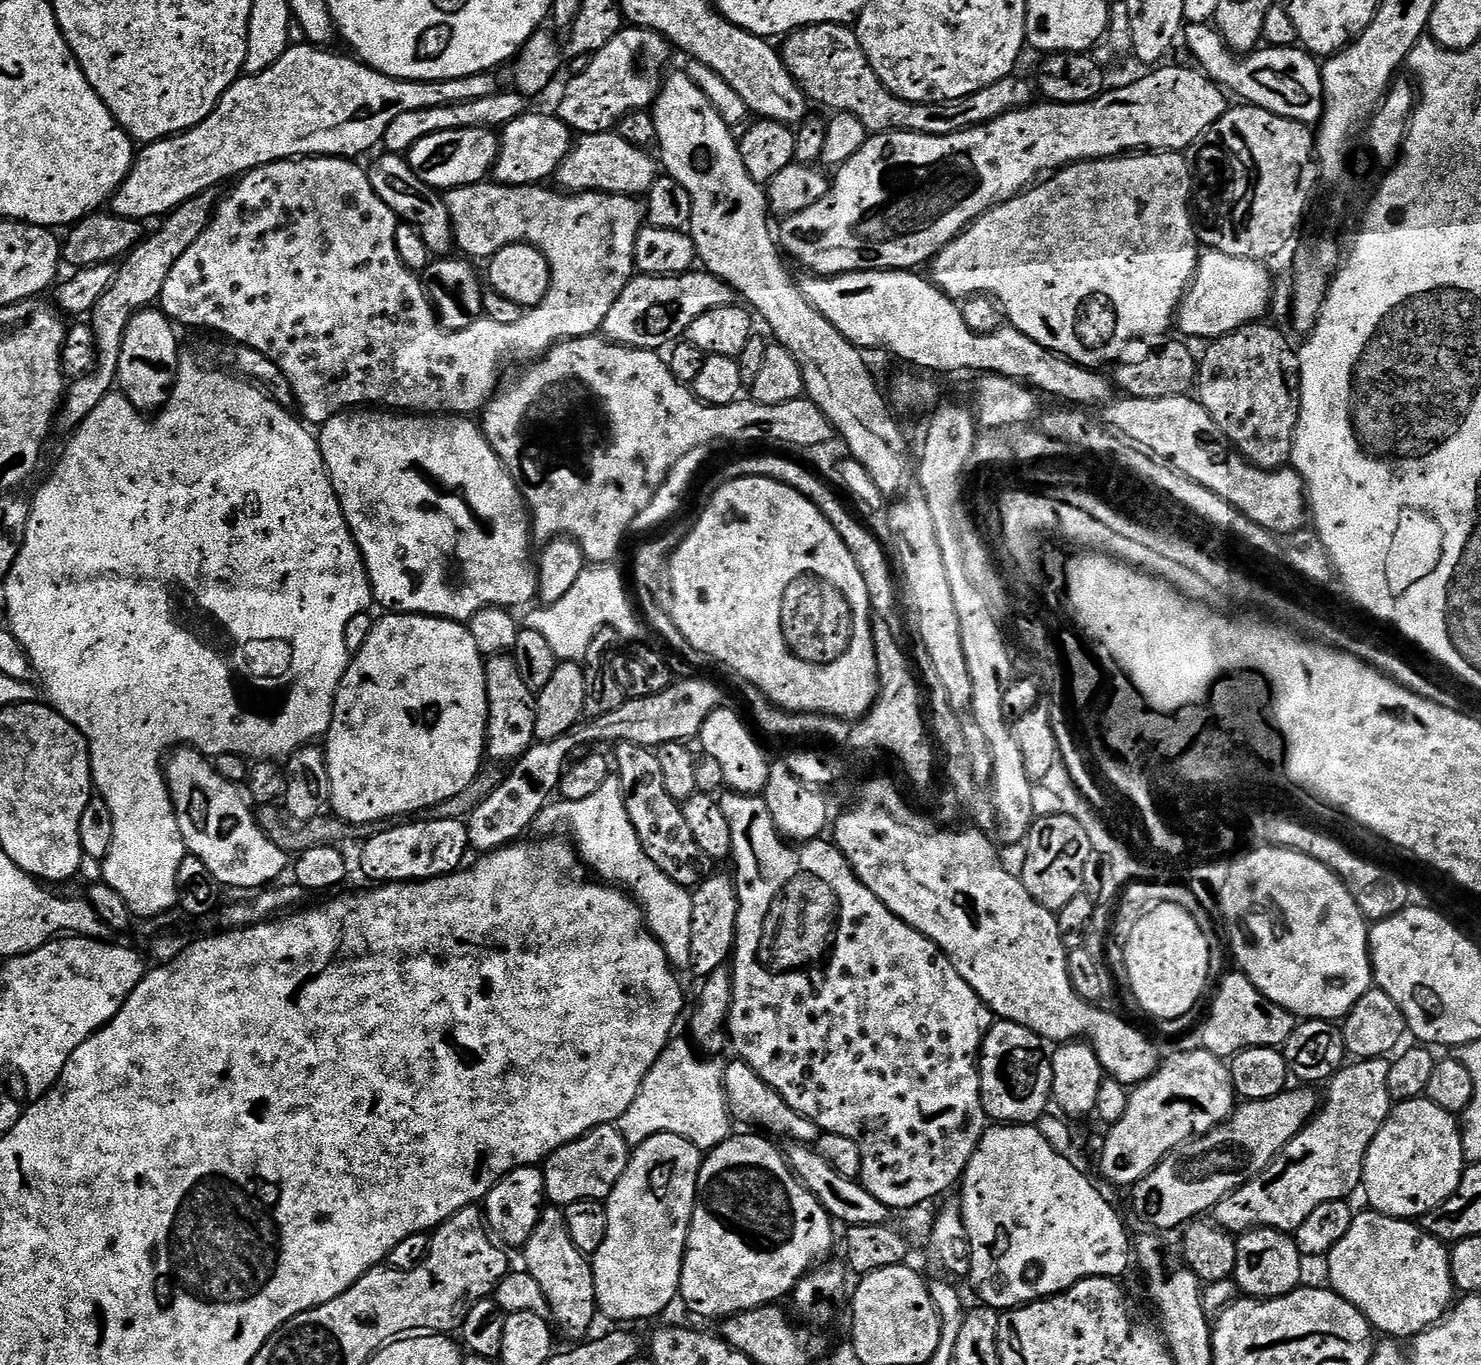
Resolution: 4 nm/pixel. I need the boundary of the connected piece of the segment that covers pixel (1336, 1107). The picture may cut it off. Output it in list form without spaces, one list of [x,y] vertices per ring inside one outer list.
[[[1387,1059],[1356,1060],[1340,1069],[1331,1080],[1327,1081],[1328,1097],[1323,1097],[1322,1107],[1309,1119],[1307,1125],[1284,1149],[1275,1156],[1268,1166],[1253,1180],[1222,1198],[1214,1209],[1214,1220],[1226,1232],[1243,1234],[1253,1228],[1277,1228],[1280,1232],[1295,1233],[1306,1218],[1322,1202],[1334,1202],[1351,1197],[1351,1192],[1361,1187],[1364,1179],[1364,1159],[1370,1142],[1382,1130],[1388,1121],[1394,1102],[1386,1086],[1386,1077],[1390,1075],[1390,1063]]]

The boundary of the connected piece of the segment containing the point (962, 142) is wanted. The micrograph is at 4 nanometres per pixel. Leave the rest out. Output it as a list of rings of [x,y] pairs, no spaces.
[[[1160,66],[1149,71],[1152,72],[1149,76],[1144,76],[1141,80],[1134,81],[1133,84],[1124,84],[1121,88],[1109,87],[1101,96],[1090,102],[1082,102],[1081,104],[1036,102],[1027,108],[1020,108],[1016,112],[1002,114],[998,118],[994,118],[989,124],[979,128],[967,128],[954,134],[931,136],[930,134],[914,134],[913,132],[878,132],[869,135],[868,141],[862,146],[862,150],[858,150],[858,154],[854,154],[854,158],[850,158],[845,164],[841,164],[835,169],[836,177],[834,175],[831,177],[826,198],[818,198],[818,202],[814,202],[809,208],[793,216],[783,217],[779,221],[778,243],[789,257],[792,255],[802,267],[809,268],[807,270],[809,273],[818,276],[837,276],[847,272],[916,270],[919,269],[919,264],[927,265],[933,256],[942,251],[954,237],[960,235],[980,215],[990,208],[996,208],[999,204],[1005,204],[1006,201],[1014,199],[1029,186],[1035,185],[1045,173],[1055,173],[1067,165],[1079,164],[1082,160],[1106,160],[1121,154],[1132,154],[1137,150],[1183,153],[1184,148],[1191,149],[1196,141],[1203,136],[1204,131],[1214,122],[1218,122],[1218,118],[1222,118],[1222,114],[1228,111],[1230,107],[1230,100],[1225,89],[1208,79],[1203,72],[1195,67],[1192,67],[1193,69],[1164,67]]]

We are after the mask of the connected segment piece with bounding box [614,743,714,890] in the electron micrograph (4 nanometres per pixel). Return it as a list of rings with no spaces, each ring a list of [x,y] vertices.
[[[619,743],[615,745],[614,752],[614,772],[620,781],[626,814],[630,814],[630,822],[638,834],[642,850],[646,850],[650,862],[654,862],[662,874],[686,889],[695,889],[713,871],[714,864],[702,846],[694,842],[694,834],[690,834],[683,807],[670,798],[670,794],[666,794],[666,786],[662,783],[662,766],[658,766],[655,751],[637,744]]]

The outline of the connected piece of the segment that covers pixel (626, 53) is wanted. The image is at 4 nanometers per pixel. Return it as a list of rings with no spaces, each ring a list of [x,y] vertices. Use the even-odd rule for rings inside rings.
[[[621,27],[620,33],[592,57],[590,66],[569,79],[558,115],[573,133],[611,132],[631,112],[643,112],[659,95],[674,50],[664,36],[648,28]]]

